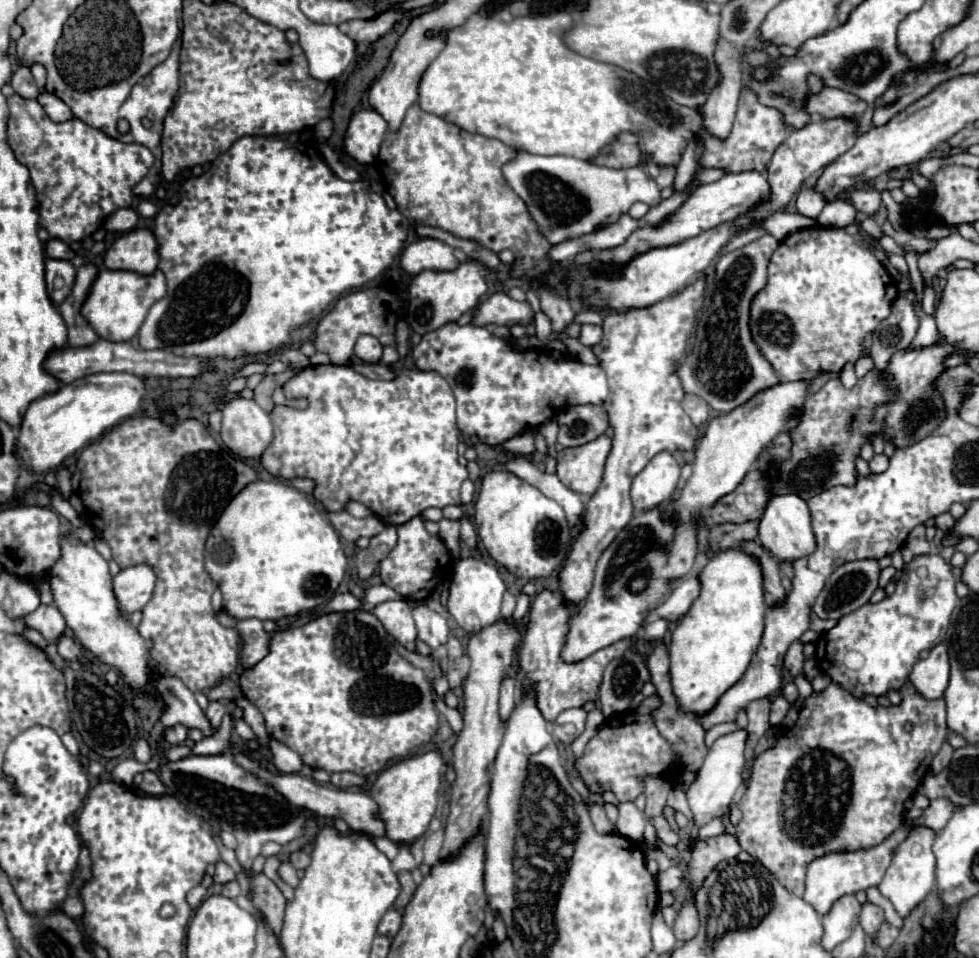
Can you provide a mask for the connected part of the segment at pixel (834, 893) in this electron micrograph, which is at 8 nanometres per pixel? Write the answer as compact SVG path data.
M901 826L893 836L889 836L883 844L869 848L869 850L857 850L857 852L833 852L825 854L821 858L815 858L807 868L807 888L803 894L803 900L807 900L821 916L825 916L831 910L831 904L839 900L839 896L857 894L859 890L867 890L869 886L877 886L887 870L887 866L893 860L893 854L897 846L907 838L909 830L907 826Z

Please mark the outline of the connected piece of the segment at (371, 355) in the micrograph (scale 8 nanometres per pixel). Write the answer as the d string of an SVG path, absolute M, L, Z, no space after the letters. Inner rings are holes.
M361 336L355 344L355 356L361 362L375 364L381 360L381 354L383 354L383 346L375 336Z

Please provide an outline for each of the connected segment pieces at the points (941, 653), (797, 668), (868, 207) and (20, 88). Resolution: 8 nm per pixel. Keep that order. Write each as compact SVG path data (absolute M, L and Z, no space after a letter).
M939 644L929 652L929 656L925 660L919 660L913 666L909 682L915 686L915 690L923 698L927 698L927 700L941 698L949 684L947 648L943 644Z
M793 642L789 646L787 656L785 656L785 668L789 670L791 676L801 674L801 670L803 670L803 644L801 642Z
M867 186L863 190L853 190L851 200L853 200L853 204L857 206L859 212L875 214L879 210L879 206L881 206L881 192L875 190L873 186Z
M21 66L15 74L13 74L13 80L11 80L11 86L13 90L23 96L23 98L37 98L39 96L39 88L35 86L35 80L31 76L31 70Z

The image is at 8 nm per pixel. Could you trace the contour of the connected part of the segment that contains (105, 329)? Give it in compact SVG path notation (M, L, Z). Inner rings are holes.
M99 270L99 276L95 278L95 284L91 284L91 296L87 296L87 304L83 304L83 316L87 316L87 322L91 328L95 328L99 338L105 340L131 340L149 308L161 300L167 292L167 282L161 270L155 270L153 274L137 274L127 270Z

